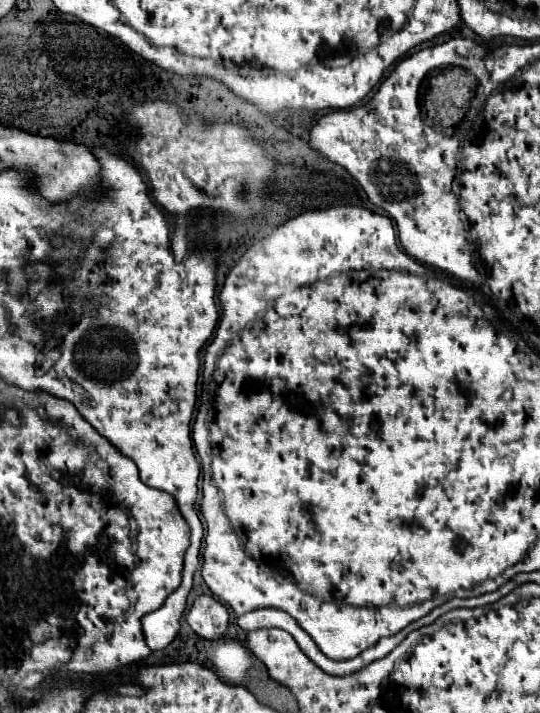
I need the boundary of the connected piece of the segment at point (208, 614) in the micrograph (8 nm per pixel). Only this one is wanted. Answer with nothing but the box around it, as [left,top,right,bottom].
[187,595,229,639]

